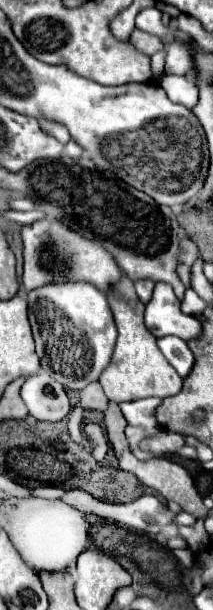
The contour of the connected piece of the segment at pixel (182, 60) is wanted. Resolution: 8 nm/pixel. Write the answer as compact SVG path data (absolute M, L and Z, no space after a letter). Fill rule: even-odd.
M168 43L166 53L166 73L186 75L186 71L192 69L192 47L188 47L188 43Z

